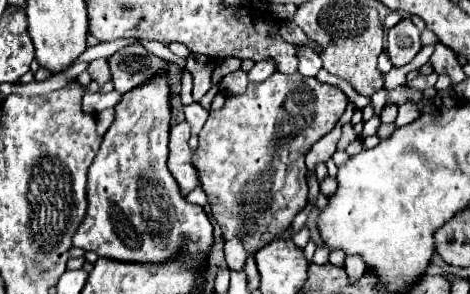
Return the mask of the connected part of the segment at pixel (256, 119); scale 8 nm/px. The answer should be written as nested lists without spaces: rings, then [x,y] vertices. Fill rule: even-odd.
[[[275,72],[263,82],[249,82],[243,94],[227,94],[225,106],[217,112],[209,112],[209,120],[199,132],[199,148],[195,150],[193,162],[199,172],[199,182],[209,196],[213,216],[223,228],[225,260],[229,268],[241,270],[247,256],[255,254],[263,244],[269,244],[281,234],[307,204],[305,154],[319,138],[333,130],[347,102],[349,98],[337,86],[307,78],[299,72]]]

